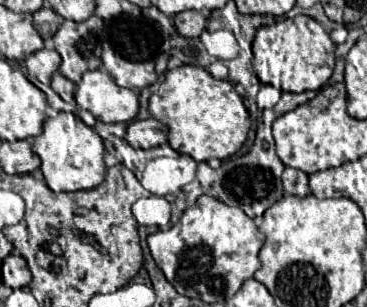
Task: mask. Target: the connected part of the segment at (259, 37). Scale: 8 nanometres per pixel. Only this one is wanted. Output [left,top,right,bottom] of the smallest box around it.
[253,16,335,92]

